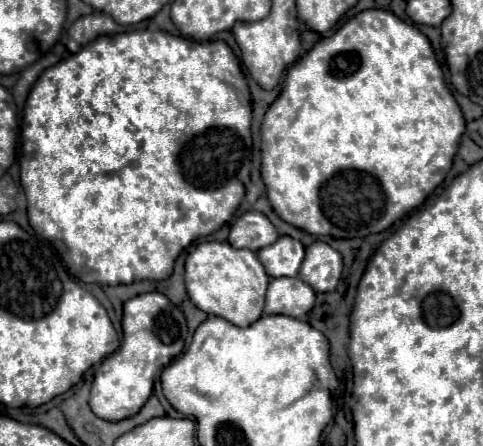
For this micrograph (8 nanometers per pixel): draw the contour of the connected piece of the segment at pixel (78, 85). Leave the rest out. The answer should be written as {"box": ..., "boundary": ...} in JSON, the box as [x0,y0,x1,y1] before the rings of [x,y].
{"box":[20,29,250,285],"boundary":[[[136,29],[118,35],[102,35],[84,45],[78,53],[46,69],[38,77],[36,85],[32,87],[26,99],[22,122],[24,155],[20,159],[20,185],[28,199],[28,221],[40,237],[52,243],[69,273],[82,283],[122,285],[132,283],[136,279],[162,281],[172,273],[174,259],[180,255],[182,249],[186,249],[198,240],[198,237],[206,237],[218,231],[224,223],[234,217],[244,197],[244,183],[250,177],[250,123],[250,91],[236,55],[224,41],[200,43],[170,35],[162,30],[150,33],[148,29]]]}

